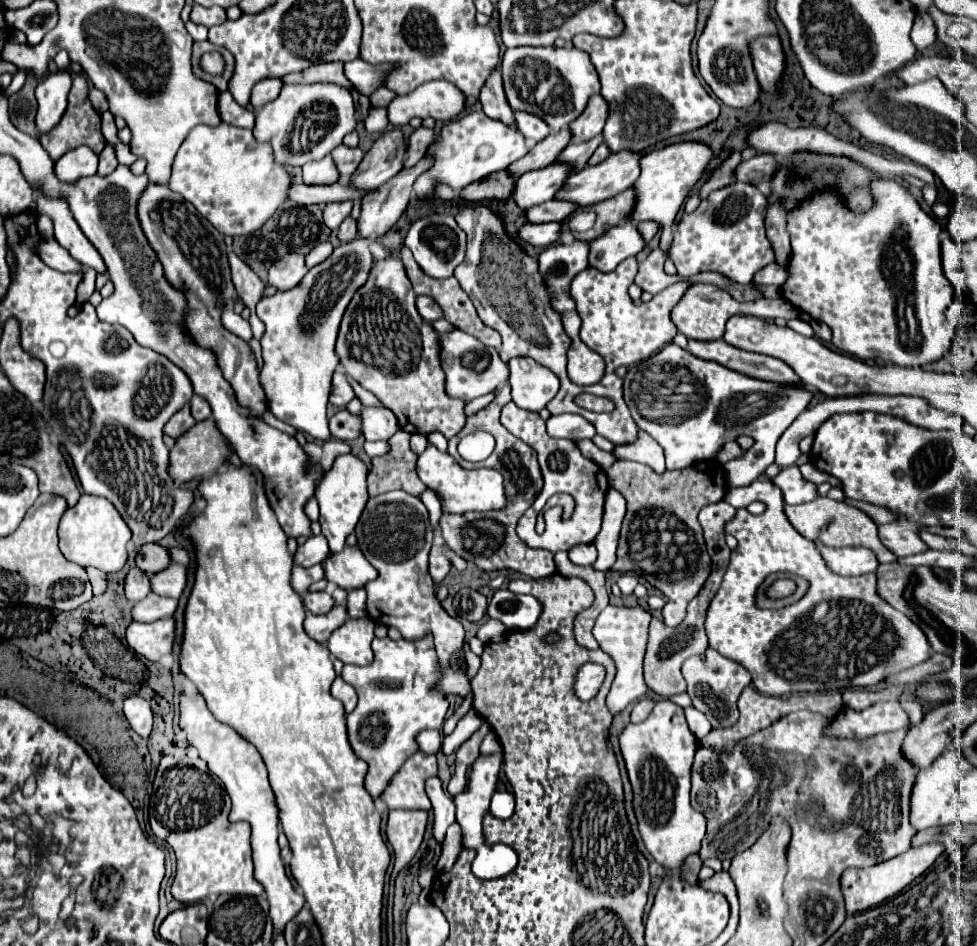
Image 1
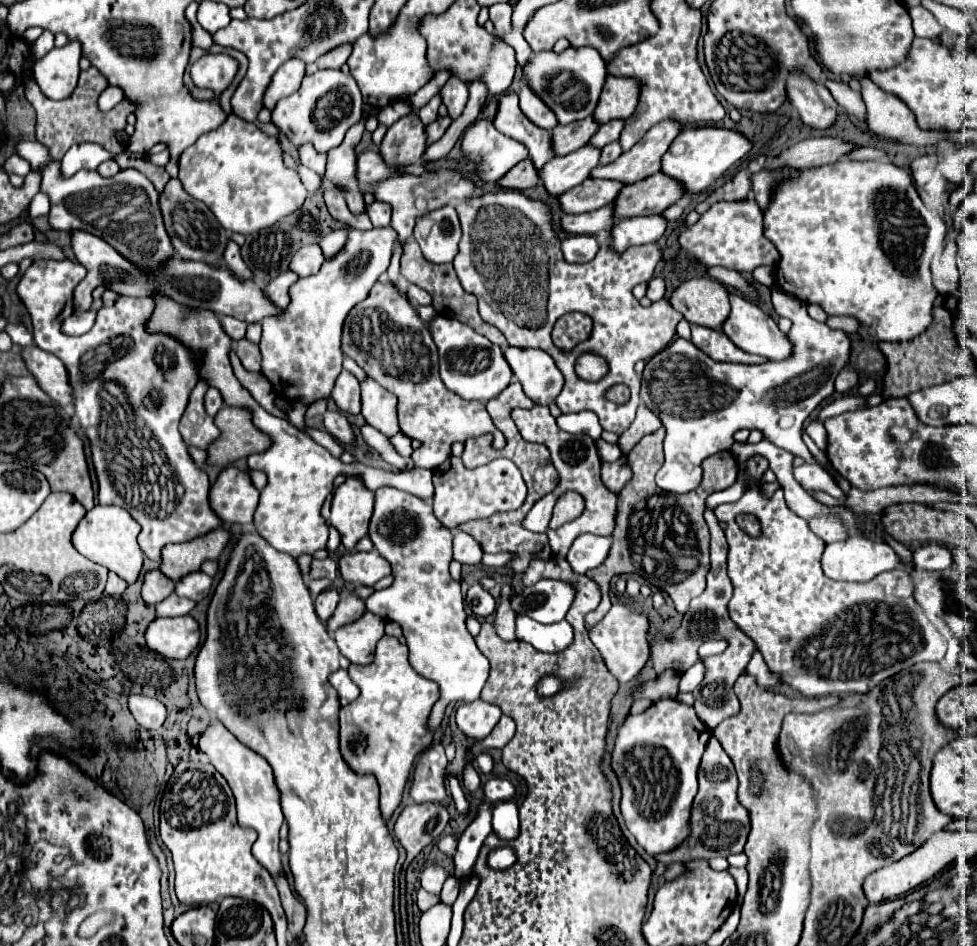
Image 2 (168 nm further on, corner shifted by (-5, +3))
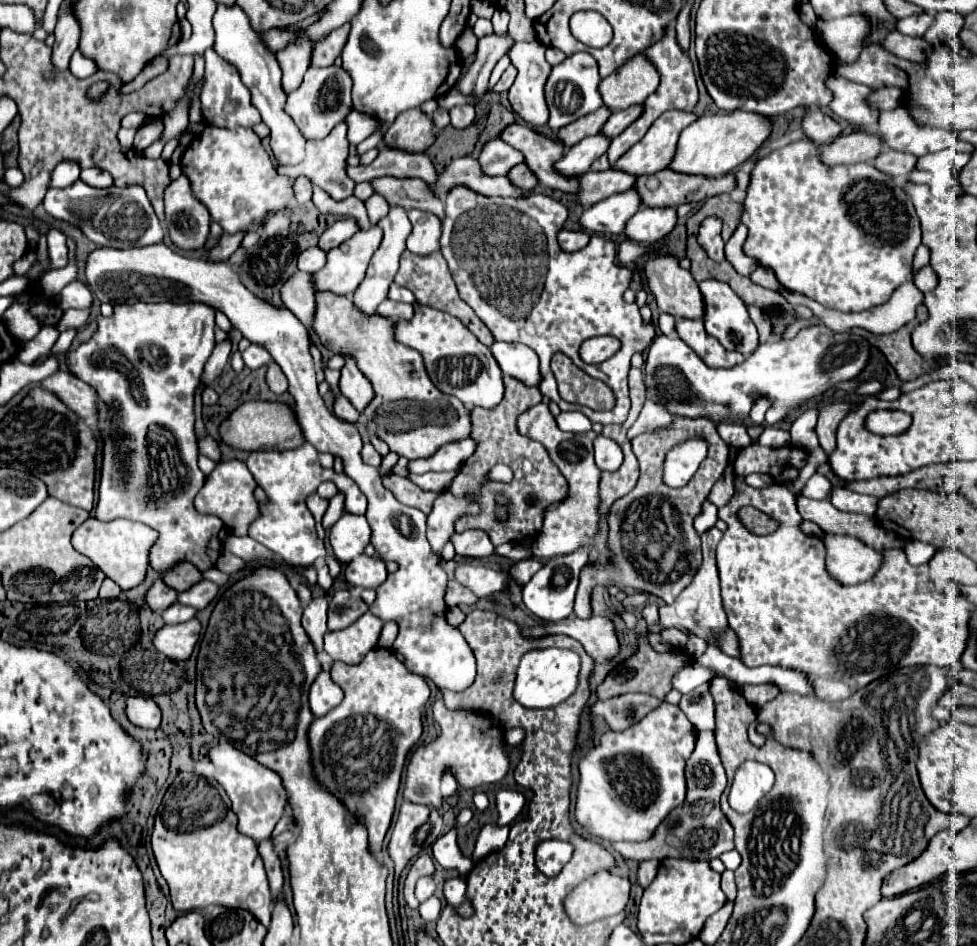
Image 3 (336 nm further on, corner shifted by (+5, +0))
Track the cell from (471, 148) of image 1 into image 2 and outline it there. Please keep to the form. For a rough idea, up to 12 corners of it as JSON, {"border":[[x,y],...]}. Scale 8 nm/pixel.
{"border":[[489,119],[465,129],[461,153],[495,183],[529,157]]}

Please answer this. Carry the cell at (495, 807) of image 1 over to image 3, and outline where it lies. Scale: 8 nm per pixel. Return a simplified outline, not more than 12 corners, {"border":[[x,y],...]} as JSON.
{"border":[[487,824],[475,844],[473,860],[501,850],[509,826]]}

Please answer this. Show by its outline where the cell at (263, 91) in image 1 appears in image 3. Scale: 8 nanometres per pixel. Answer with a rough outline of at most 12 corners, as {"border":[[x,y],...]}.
{"border":[[295,38],[279,50],[283,90],[301,86],[311,62],[313,46]]}

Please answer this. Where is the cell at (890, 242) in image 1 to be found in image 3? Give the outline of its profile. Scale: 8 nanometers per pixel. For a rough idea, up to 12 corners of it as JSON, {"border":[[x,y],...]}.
{"border":[[811,140],[755,162],[743,252],[861,312],[911,276],[895,180]]}

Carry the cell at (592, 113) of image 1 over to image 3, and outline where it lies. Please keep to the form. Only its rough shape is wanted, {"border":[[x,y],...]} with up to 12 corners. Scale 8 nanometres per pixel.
{"border":[[645,54],[603,78],[609,110],[643,104],[661,78]]}

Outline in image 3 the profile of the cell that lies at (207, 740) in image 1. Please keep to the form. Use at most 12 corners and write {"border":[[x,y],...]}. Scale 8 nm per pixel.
{"border":[[231,744],[209,752],[237,830],[269,838],[287,808],[277,772]]}

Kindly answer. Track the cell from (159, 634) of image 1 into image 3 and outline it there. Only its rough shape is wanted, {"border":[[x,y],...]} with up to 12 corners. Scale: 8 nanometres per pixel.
{"border":[[189,620],[157,630],[153,644],[171,660],[187,660],[201,634]]}

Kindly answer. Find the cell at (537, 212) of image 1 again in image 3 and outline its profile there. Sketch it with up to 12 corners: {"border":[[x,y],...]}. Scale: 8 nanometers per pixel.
{"border":[[609,168],[581,178],[579,202],[587,208],[625,192],[637,176]]}

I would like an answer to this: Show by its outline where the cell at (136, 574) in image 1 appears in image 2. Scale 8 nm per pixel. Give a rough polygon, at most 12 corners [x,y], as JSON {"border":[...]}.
{"border":[[161,571],[145,573],[141,597],[159,603],[173,593],[175,583]]}

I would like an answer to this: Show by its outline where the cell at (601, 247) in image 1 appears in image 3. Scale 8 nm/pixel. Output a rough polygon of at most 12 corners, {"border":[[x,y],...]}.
{"border":[[641,208],[625,226],[635,242],[657,242],[677,224],[677,210]]}

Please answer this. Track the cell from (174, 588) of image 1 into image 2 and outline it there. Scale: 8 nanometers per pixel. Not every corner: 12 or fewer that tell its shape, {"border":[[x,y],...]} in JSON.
{"border":[[193,571],[175,583],[175,593],[197,603],[209,593],[213,579]]}

